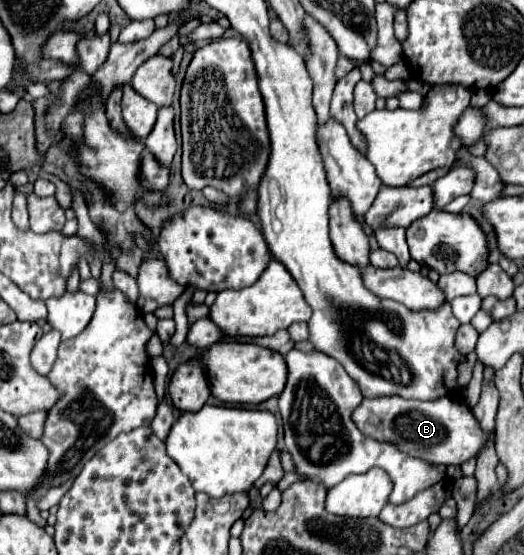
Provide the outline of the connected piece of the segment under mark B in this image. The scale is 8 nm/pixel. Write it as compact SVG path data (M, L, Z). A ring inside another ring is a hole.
M401 396L363 398L351 418L365 436L391 442L401 452L433 464L463 464L471 456L477 456L485 444L485 432L481 432L471 410L461 406L461 402L453 396L435 400L407 400Z

